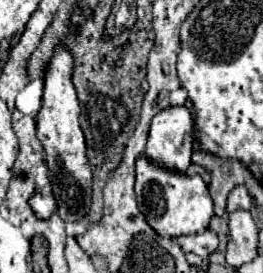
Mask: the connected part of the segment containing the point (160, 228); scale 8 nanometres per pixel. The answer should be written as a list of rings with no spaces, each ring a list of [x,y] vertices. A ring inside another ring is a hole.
[[[140,157],[136,161],[136,199],[138,199],[138,209],[146,217],[146,223],[160,237],[202,233],[208,229],[210,217],[214,215],[208,187],[200,175],[188,177],[184,173],[168,171],[164,167],[152,165],[146,157]]]

